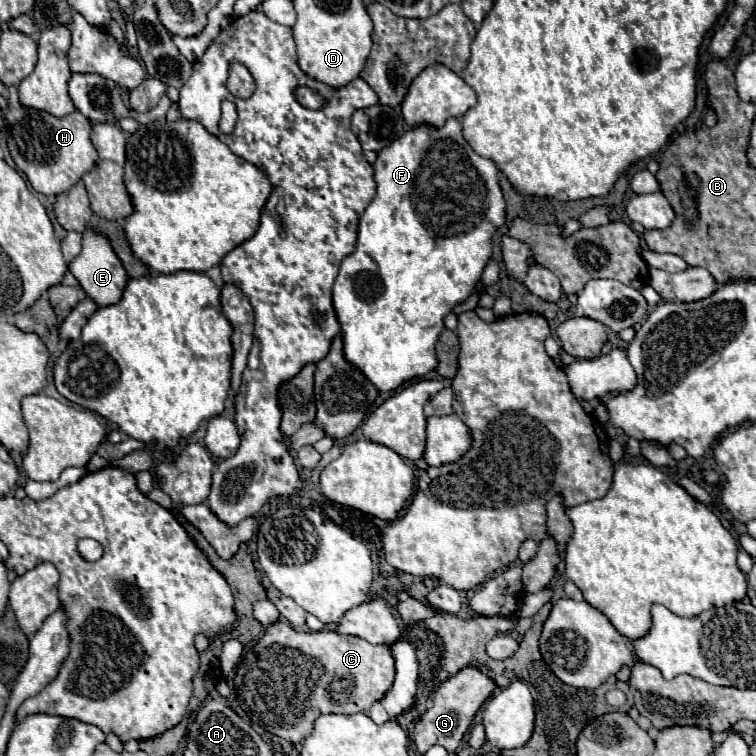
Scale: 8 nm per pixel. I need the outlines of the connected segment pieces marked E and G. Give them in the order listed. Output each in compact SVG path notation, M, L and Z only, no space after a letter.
M89 229L83 233L83 251L73 259L69 269L75 275L75 279L79 281L81 289L87 293L87 297L93 303L97 303L99 307L115 305L121 301L121 295L123 295L123 289L125 289L129 277L127 277L121 261L117 259L115 251L111 249L109 241L95 229Z
M465 667L461 669L461 673L449 677L445 683L441 683L435 693L431 695L431 707L421 715L421 719L415 725L415 733L413 733L413 741L417 745L419 751L427 751L431 745L443 745L449 752L454 752L463 735L467 733L475 713L479 711L479 707L483 705L483 701L495 691L495 683L485 677L479 669L475 667Z

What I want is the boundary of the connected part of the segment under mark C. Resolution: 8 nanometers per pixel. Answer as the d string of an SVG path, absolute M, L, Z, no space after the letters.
M277 621L265 629L261 641L245 653L235 671L235 691L239 707L269 733L299 743L309 737L313 723L323 713L369 713L373 701L383 699L391 689L395 677L395 665L389 645L371 645L353 635L341 635L337 631L295 631L289 623Z

